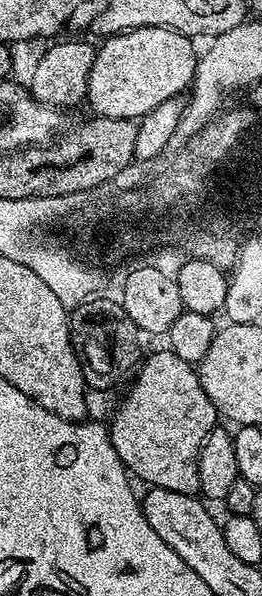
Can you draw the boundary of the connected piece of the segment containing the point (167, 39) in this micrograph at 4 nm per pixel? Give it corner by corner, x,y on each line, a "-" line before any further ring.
143,27
114,33
102,41
93,55
87,94
87,105
96,116
140,119
159,103
182,96
193,84
199,53
193,50
194,42
179,31

